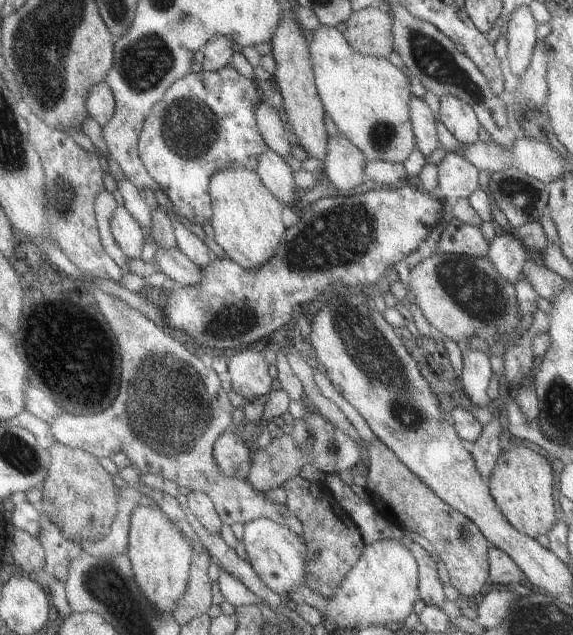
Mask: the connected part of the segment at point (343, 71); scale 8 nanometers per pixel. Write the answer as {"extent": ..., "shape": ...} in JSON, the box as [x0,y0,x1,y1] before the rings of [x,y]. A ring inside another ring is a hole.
{"extent":[309,27,416,164],"shape":[[[319,27],[313,32],[309,47],[321,99],[339,132],[365,155],[367,162],[404,164],[416,148],[411,121],[411,100],[414,96],[408,76],[387,58],[356,51],[346,33],[337,27]]]}

